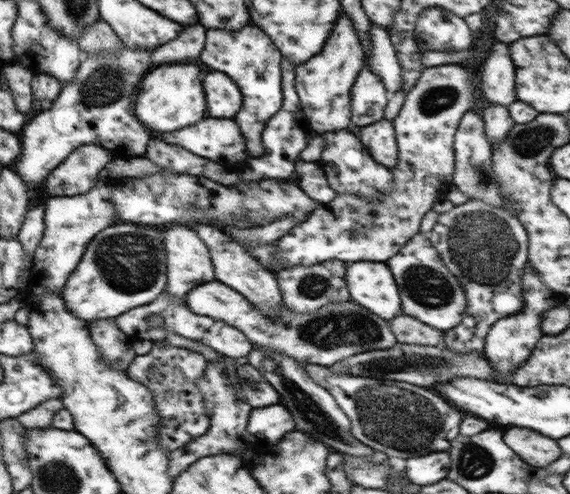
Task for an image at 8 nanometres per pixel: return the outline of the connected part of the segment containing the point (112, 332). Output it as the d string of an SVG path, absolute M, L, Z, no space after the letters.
M115 318L94 320L88 328L104 359L122 372L128 370L128 365L137 357L134 351L136 338L122 332Z

